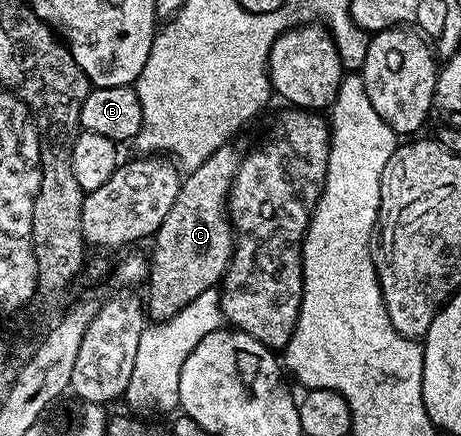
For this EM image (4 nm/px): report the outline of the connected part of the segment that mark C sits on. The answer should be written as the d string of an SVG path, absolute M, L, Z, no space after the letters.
M235 145L219 147L215 155L184 174L167 219L163 219L151 238L153 254L147 257L147 313L154 322L166 321L187 307L187 303L199 299L203 291L220 286L227 271L233 257L233 227L229 224L227 198L243 156Z

